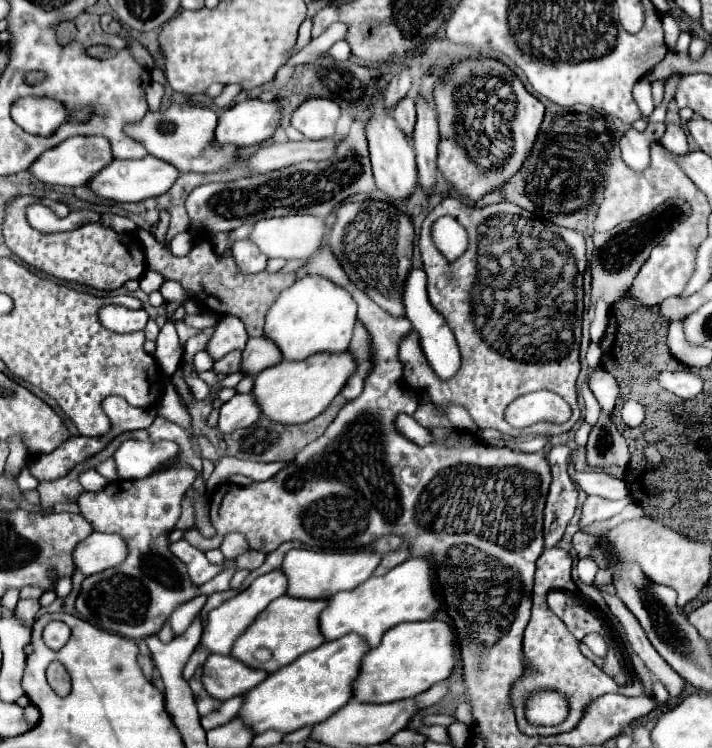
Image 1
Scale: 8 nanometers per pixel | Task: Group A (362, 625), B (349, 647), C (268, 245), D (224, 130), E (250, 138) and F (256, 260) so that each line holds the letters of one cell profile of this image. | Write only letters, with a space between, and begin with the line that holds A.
A
B
C
D E
F

